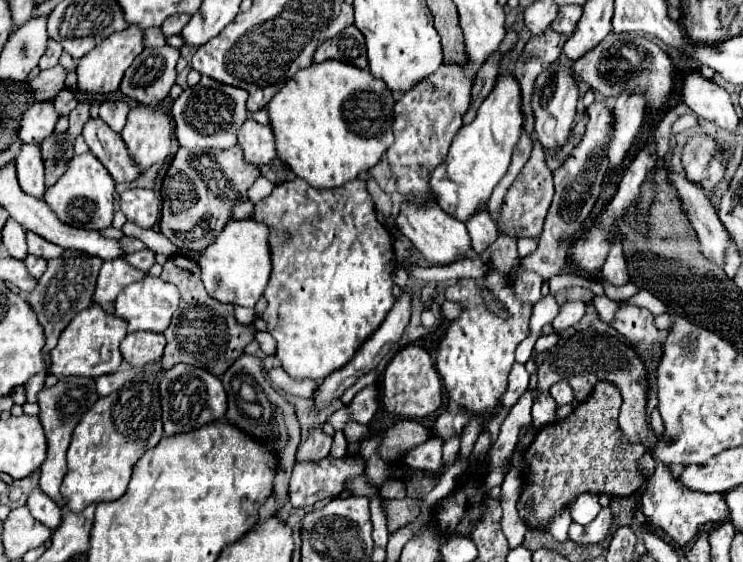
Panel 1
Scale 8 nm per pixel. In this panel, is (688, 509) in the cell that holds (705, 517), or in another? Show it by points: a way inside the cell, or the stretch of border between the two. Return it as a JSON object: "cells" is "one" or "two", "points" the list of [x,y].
{"cells":"one","points":[[696,518]]}

